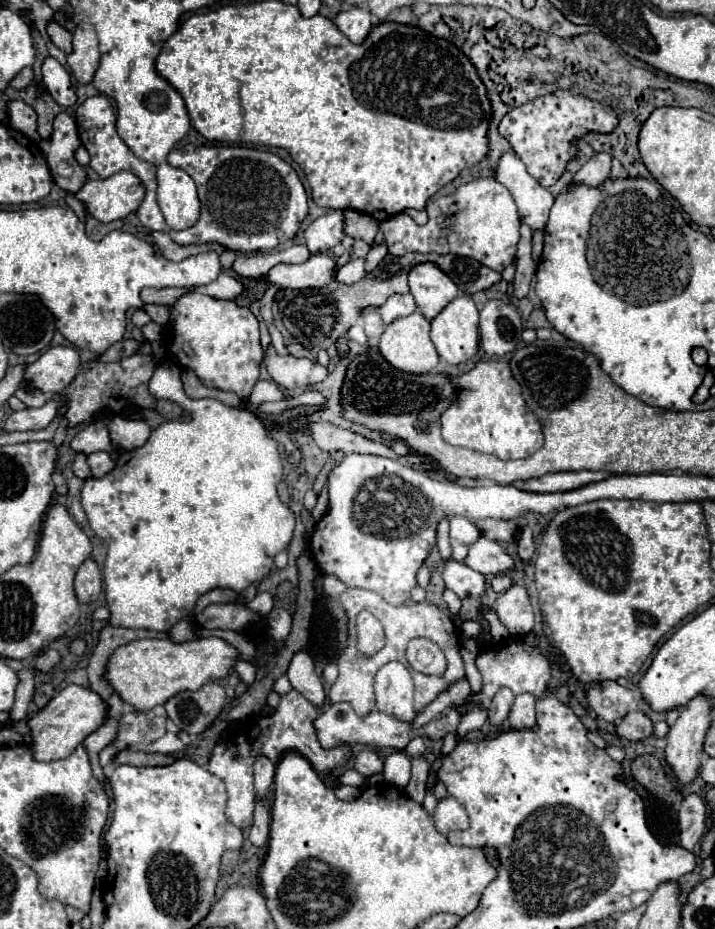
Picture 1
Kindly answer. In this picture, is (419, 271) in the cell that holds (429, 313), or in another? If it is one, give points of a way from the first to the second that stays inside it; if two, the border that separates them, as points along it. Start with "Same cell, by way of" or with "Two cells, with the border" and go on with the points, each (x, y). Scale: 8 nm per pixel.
Same cell, by way of (442, 291)

